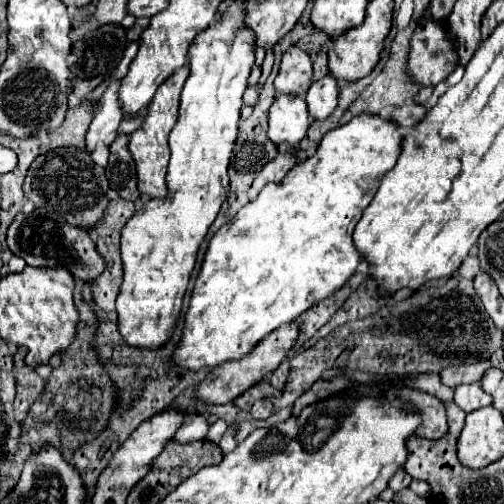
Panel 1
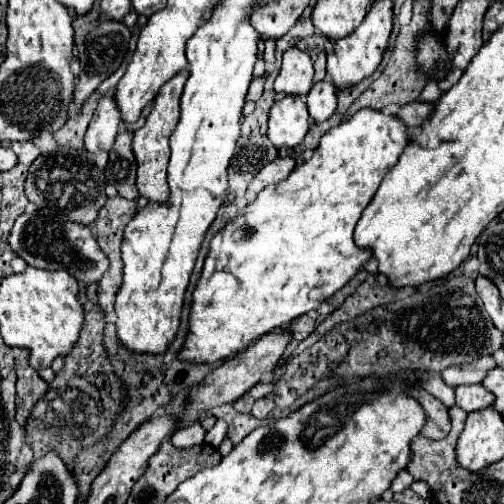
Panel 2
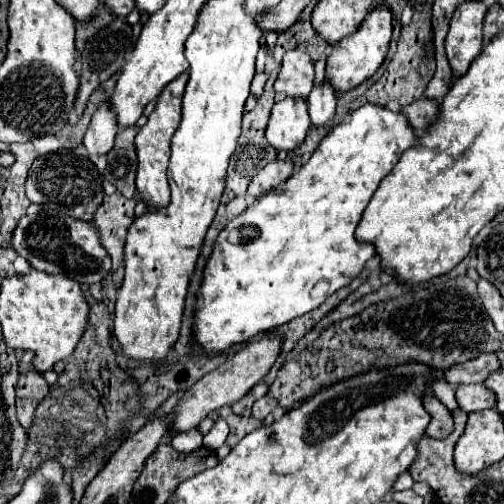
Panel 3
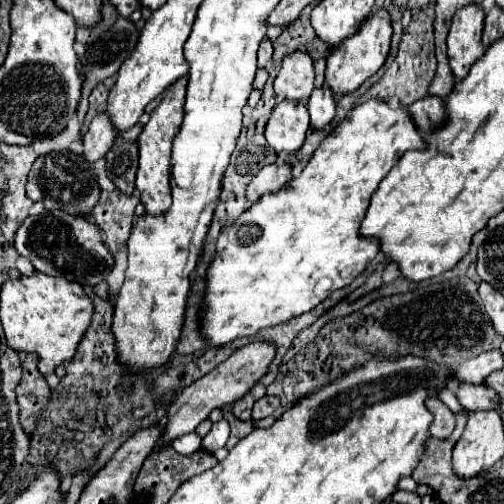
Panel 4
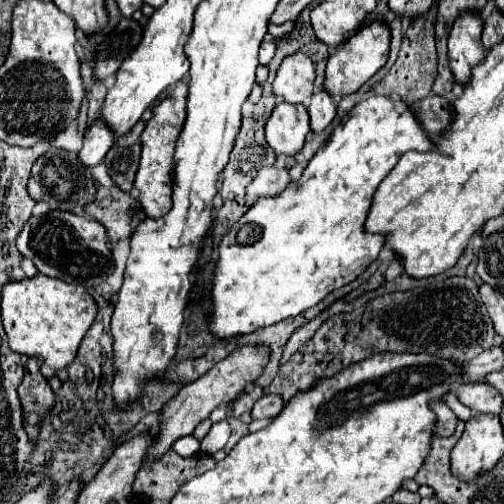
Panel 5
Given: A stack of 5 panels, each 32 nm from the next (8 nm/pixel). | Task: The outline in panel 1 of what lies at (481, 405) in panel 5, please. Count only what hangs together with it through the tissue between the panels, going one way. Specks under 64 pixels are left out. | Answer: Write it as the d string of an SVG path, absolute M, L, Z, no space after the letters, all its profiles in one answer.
M464 384L464 386L458 386L454 390L454 402L464 410L464 412L474 412L478 408L484 408L492 402L492 396L488 396L480 384Z

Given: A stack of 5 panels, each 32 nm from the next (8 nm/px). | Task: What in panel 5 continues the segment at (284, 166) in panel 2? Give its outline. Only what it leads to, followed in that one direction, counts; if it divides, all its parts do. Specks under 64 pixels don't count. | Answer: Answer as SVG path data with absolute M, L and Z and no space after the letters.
M276 166L262 168L246 188L246 204L252 206L262 196L272 196L276 192L282 192L288 184L290 184L290 174L286 168L276 168Z

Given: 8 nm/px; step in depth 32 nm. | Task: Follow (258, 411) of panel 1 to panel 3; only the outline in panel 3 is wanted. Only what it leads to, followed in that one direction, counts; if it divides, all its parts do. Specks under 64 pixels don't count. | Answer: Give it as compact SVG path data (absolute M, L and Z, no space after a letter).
M264 396L264 398L256 400L256 404L252 408L252 416L258 420L264 420L272 410L276 410L276 406L278 406L278 402L272 396Z

